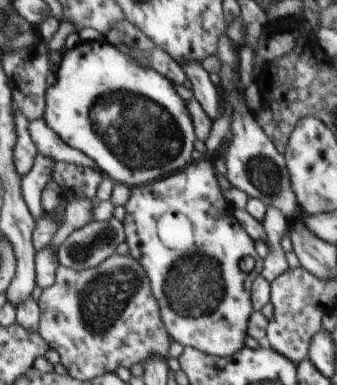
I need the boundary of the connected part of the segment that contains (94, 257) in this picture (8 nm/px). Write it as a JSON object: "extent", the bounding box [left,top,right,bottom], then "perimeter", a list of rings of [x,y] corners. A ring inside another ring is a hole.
{"extent":[57,217,126,270],"perimeter":[[[113,217],[109,221],[93,220],[83,228],[74,230],[57,251],[58,262],[69,269],[84,270],[99,265],[104,259],[115,254],[115,249],[126,241],[124,223]]]}

